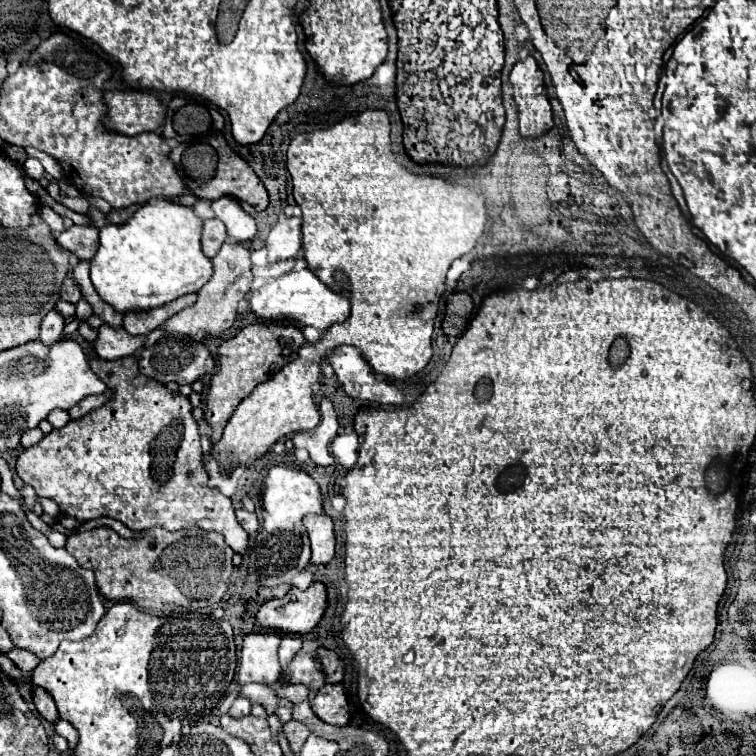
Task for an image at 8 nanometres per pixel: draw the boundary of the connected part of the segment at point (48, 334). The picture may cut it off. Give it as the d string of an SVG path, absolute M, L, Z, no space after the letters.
M56 310L48 312L40 324L40 342L52 346L62 338L62 330L64 330L64 318Z

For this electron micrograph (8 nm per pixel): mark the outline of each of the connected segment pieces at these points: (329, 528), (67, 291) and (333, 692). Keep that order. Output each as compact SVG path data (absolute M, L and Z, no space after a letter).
M306 514L304 526L312 544L312 564L328 564L334 556L334 522L326 514Z
M68 276L68 278L64 280L64 286L62 286L62 290L60 290L60 298L66 300L66 302L72 302L72 304L76 304L76 302L82 298L80 288L78 288L78 284L76 284L76 280L74 280L72 276Z
M324 684L310 696L310 706L314 714L332 726L346 726L350 720L348 702L342 684Z

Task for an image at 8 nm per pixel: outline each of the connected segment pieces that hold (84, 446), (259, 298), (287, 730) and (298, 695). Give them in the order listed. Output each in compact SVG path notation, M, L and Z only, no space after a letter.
M126 356L122 360L116 360L116 362L104 362L104 360L98 360L98 358L90 358L90 368L96 372L96 376L102 378L102 382L114 390L114 398L110 402L106 402L102 408L78 418L78 420L70 420L64 428L60 430L52 430L42 442L38 442L36 446L32 448L26 448L18 460L16 460L16 474L20 476L20 480L24 484L30 484L38 498L50 498L54 500L58 506L60 506L60 512L66 514L66 516L72 516L76 518L78 522L88 522L88 520L96 520L96 518L114 518L114 520L120 520L124 526L128 526L130 530L148 530L152 526L162 526L166 530L184 530L184 528L202 528L202 530L214 530L214 532L220 532L224 538L226 538L226 544L244 554L246 550L246 544L248 544L248 532L238 524L236 516L234 516L234 506L230 502L230 498L226 498L224 494L220 494L216 488L210 488L206 482L208 482L208 474L204 470L204 464L202 464L202 450L200 450L200 434L198 434L198 426L196 426L196 420L192 416L192 404L188 398L184 398L182 394L178 392L170 392L166 390L162 384L158 384L156 380L144 376L140 370L138 370L138 360L134 356Z
M308 268L300 272L288 272L280 278L270 280L258 290L248 292L248 304L250 310L268 320L268 322L296 322L300 326L314 326L318 330L326 330L334 322L342 322L350 314L348 294L340 294L336 290L330 290L324 286Z
M290 720L284 724L284 734L288 738L288 744L290 744L290 750L294 754L300 752L302 744L306 742L306 738L310 736L310 730L306 726L302 726L302 722L296 722L296 720Z
M290 684L290 686L284 686L284 688L276 688L278 696L298 704L298 702L304 702L308 700L308 694L310 694L310 686L304 686L304 684Z

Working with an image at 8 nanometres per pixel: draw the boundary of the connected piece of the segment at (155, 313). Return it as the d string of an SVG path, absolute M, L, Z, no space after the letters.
M188 294L184 298L178 298L176 302L168 302L168 306L158 306L148 312L127 312L124 314L123 327L128 334L150 334L160 324L164 324L170 316L180 312L184 306L190 306L196 302L196 294Z

